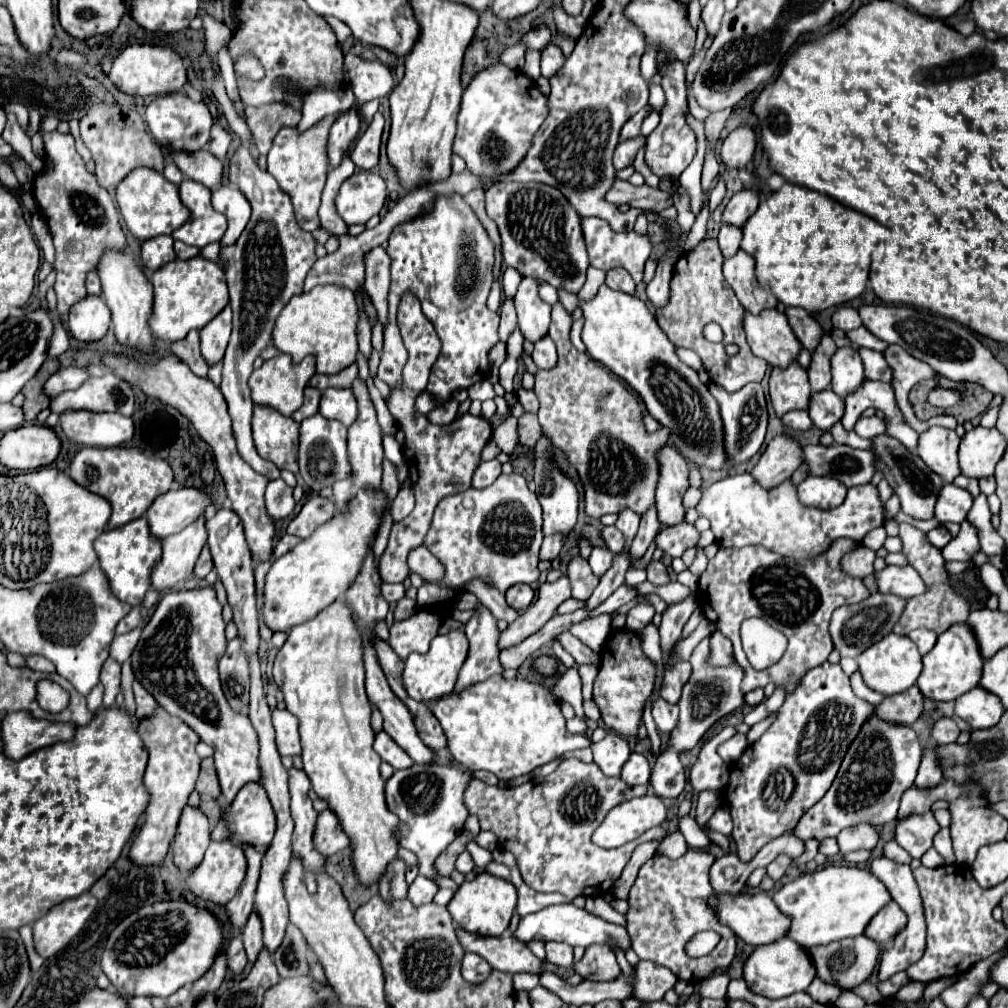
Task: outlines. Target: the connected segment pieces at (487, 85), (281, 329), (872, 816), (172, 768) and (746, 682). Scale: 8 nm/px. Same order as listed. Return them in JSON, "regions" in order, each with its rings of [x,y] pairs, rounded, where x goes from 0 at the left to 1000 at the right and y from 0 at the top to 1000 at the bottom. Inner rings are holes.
{"regions":[[[[499,63],[477,68],[459,90],[449,150],[457,154],[463,168],[473,174],[493,176],[507,170],[521,156],[529,130],[533,130],[541,120],[541,98],[543,96],[533,88],[533,84],[517,70],[509,70]]],[[[314,283],[307,291],[293,293],[283,307],[279,309],[273,326],[271,326],[271,342],[277,344],[279,350],[291,354],[293,360],[303,356],[305,352],[314,354],[314,370],[336,370],[338,366],[346,364],[354,358],[354,322],[356,322],[356,303],[352,291],[344,285],[336,283]]],[[[866,707],[842,739],[824,783],[791,816],[791,830],[797,834],[805,830],[814,834],[818,830],[830,830],[834,822],[844,818],[862,816],[872,820],[888,814],[894,791],[908,775],[914,749],[910,727],[904,721],[880,717]]],[[[156,701],[156,705],[150,711],[138,715],[136,727],[140,729],[140,735],[148,745],[148,757],[142,771],[144,783],[148,785],[148,799],[144,803],[142,820],[134,828],[126,850],[134,860],[150,860],[150,858],[160,858],[164,854],[168,836],[176,822],[176,813],[180,809],[180,803],[184,801],[193,781],[197,769],[197,757],[199,757],[197,749],[193,747],[193,739],[197,731],[193,725],[184,721],[184,717],[180,717],[178,713],[164,709],[160,701]]],[[[828,535],[816,551],[787,557],[759,543],[743,541],[737,545],[713,545],[703,557],[693,574],[693,578],[697,578],[693,582],[693,600],[697,610],[709,618],[719,632],[725,634],[729,654],[739,664],[739,672],[735,676],[737,688],[743,688],[751,682],[757,684],[763,678],[767,678],[769,684],[775,684],[777,676],[785,676],[785,684],[791,684],[801,666],[820,656],[822,648],[826,646],[820,626],[824,608],[834,600],[852,598],[862,590],[854,574],[846,574],[832,564],[832,555],[846,543],[848,537],[844,535]],[[743,612],[759,614],[783,634],[777,652],[757,666],[749,666],[735,644],[733,622]]]]}

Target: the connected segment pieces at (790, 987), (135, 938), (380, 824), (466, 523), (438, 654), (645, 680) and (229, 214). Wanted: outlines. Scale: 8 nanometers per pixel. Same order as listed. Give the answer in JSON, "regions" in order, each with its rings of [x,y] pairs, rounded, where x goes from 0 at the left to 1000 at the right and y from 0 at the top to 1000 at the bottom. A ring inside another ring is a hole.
{"regions":[[[[779,930],[765,938],[751,939],[747,947],[739,953],[737,963],[743,979],[747,979],[749,985],[763,991],[777,991],[787,985],[799,983],[799,979],[803,979],[805,973],[809,971],[809,959],[803,945],[797,939],[793,939],[793,936],[787,936],[785,930]]],[[[160,894],[152,898],[144,898],[138,904],[126,908],[108,928],[100,959],[108,973],[116,979],[116,983],[122,983],[124,987],[156,987],[156,989],[168,989],[176,981],[180,981],[184,975],[193,975],[207,963],[207,959],[213,955],[215,947],[221,939],[221,918],[211,912],[211,908],[205,902],[199,902],[195,898],[189,898],[186,894]]],[[[340,594],[330,596],[314,612],[291,622],[283,640],[277,644],[271,658],[271,672],[275,682],[281,686],[285,705],[297,713],[299,729],[299,751],[301,765],[305,767],[311,785],[316,793],[326,797],[326,805],[334,809],[338,822],[348,834],[348,860],[360,880],[372,878],[382,870],[384,860],[396,850],[396,813],[382,799],[380,779],[376,769],[378,751],[370,743],[370,723],[368,723],[368,701],[362,688],[362,664],[360,664],[360,636],[358,628],[350,618],[348,604]]],[[[497,471],[477,487],[463,485],[438,495],[420,541],[441,563],[441,572],[432,580],[457,586],[465,576],[477,574],[501,588],[513,578],[535,574],[533,551],[537,537],[537,501],[531,489],[525,487],[519,471]]],[[[445,626],[443,630],[434,630],[428,636],[428,642],[424,648],[406,650],[406,654],[402,656],[402,664],[400,664],[400,682],[402,682],[404,689],[412,695],[422,697],[422,695],[447,688],[453,668],[461,656],[463,642],[465,642],[465,638],[463,638],[463,632],[459,626]]],[[[614,624],[612,630],[608,630],[608,634],[604,634],[596,646],[596,664],[588,680],[588,695],[592,697],[602,723],[622,733],[632,733],[632,725],[638,715],[638,699],[648,686],[648,674],[648,660],[644,660],[640,650],[636,650],[632,630]]],[[[219,184],[217,188],[211,189],[211,205],[225,215],[225,229],[219,237],[219,245],[231,243],[237,233],[241,231],[247,215],[249,215],[249,205],[243,193],[231,186],[231,184]]]]}

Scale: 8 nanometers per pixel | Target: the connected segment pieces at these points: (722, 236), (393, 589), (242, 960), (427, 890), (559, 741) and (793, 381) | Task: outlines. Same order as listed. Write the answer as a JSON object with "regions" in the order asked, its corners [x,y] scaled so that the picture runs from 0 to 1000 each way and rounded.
{"regions":[[[[715,223],[713,229],[713,245],[717,255],[727,255],[733,249],[733,239],[735,239],[735,227],[733,225],[719,225]]],[[[380,578],[380,580],[378,580],[378,586],[380,586],[380,592],[382,592],[386,598],[392,598],[392,596],[396,596],[398,592],[402,592],[402,582],[400,582],[400,578]]],[[[233,930],[233,932],[227,936],[227,939],[225,939],[225,943],[223,943],[223,949],[225,949],[225,957],[227,957],[227,963],[229,963],[229,965],[237,967],[237,965],[243,961],[245,949],[243,949],[243,941],[239,939],[239,932],[237,932],[237,930]]],[[[414,868],[414,872],[406,878],[406,886],[404,886],[404,892],[416,900],[416,898],[424,898],[430,894],[430,888],[434,886],[434,880],[428,872],[420,870],[420,868]]],[[[489,670],[455,689],[439,691],[430,701],[430,709],[443,729],[451,755],[467,765],[487,765],[495,773],[527,767],[531,761],[545,757],[561,745],[563,723],[555,695],[535,678],[519,674],[501,676],[497,670]]],[[[793,360],[781,364],[779,368],[767,366],[763,376],[763,394],[771,414],[777,414],[781,408],[803,406],[805,386],[801,368]]]]}

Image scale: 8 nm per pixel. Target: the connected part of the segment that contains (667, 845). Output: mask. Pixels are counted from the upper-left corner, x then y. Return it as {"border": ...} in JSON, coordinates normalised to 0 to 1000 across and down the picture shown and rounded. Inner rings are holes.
{"border":[[[668,824],[668,826],[664,826],[664,828],[656,834],[656,838],[652,840],[652,846],[658,846],[658,848],[662,848],[662,850],[666,850],[666,852],[672,852],[672,850],[676,850],[682,842],[684,842],[684,838],[682,838],[680,830],[678,830],[674,824]]]}

